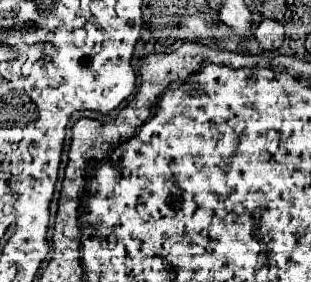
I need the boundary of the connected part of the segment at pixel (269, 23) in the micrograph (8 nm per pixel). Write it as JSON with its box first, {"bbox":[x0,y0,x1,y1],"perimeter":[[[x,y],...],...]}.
{"bbox":[256,18,284,50],"perimeter":[[[264,18],[256,28],[256,40],[262,50],[276,50],[284,40],[284,24],[274,18]]]}

